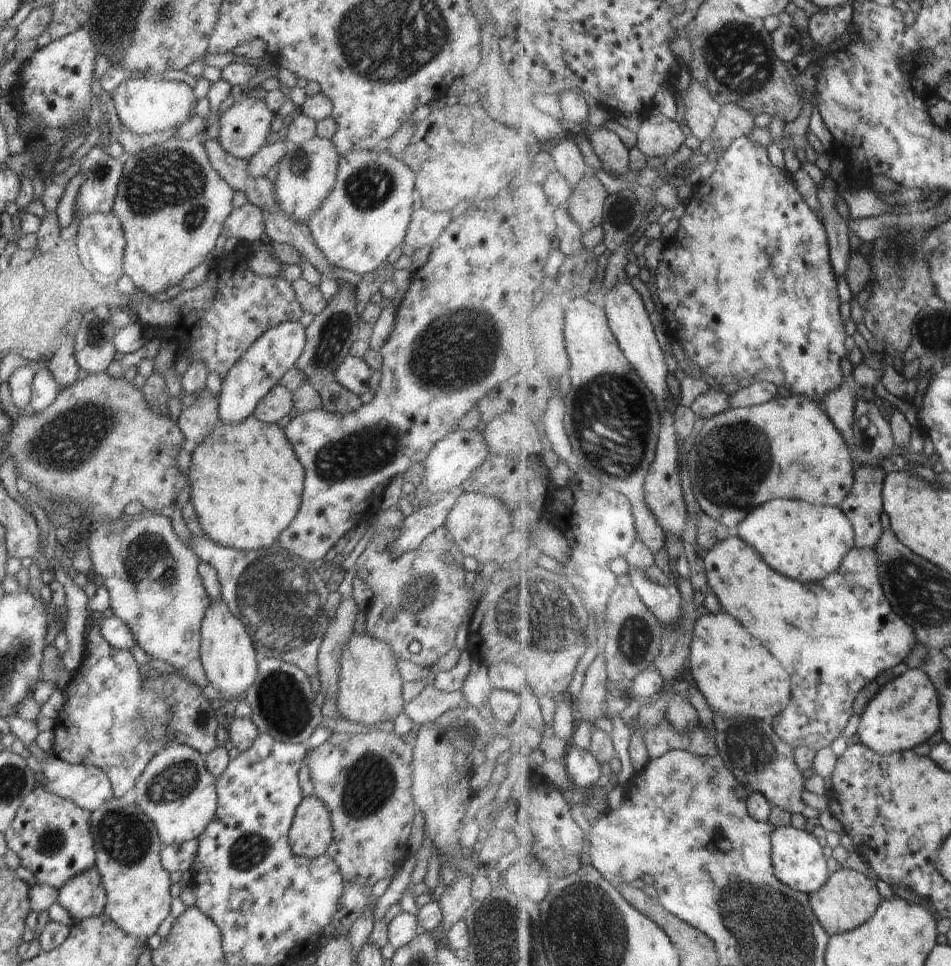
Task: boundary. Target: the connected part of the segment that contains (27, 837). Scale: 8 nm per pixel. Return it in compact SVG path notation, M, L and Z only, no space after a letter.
M41 785L24 797L16 818L4 832L5 839L8 848L18 854L21 865L34 874L38 884L48 884L59 891L64 882L95 866L96 851L91 835L91 816L90 811L76 806L71 800L52 794Z

